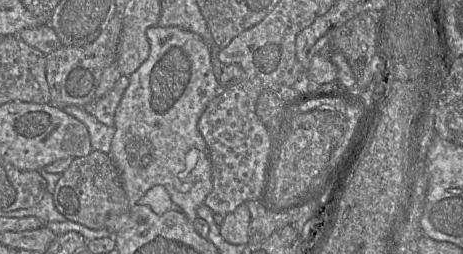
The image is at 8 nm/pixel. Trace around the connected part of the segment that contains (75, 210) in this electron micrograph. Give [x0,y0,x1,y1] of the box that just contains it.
[53,151,129,230]

